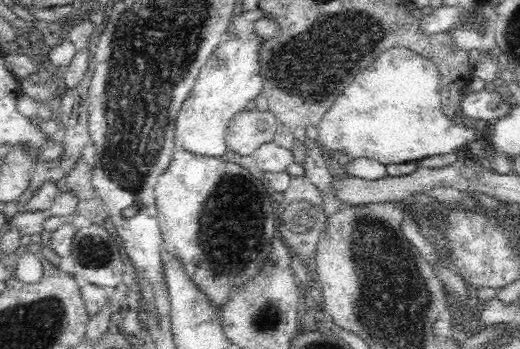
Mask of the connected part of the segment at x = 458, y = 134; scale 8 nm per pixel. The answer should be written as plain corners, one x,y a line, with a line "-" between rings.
395,47
382,52
358,74
322,116
317,126
320,145
331,150
341,150
352,158
377,160
385,166
461,151
469,142
475,140
475,130
451,121
441,111
441,77
439,69
433,63
412,50

